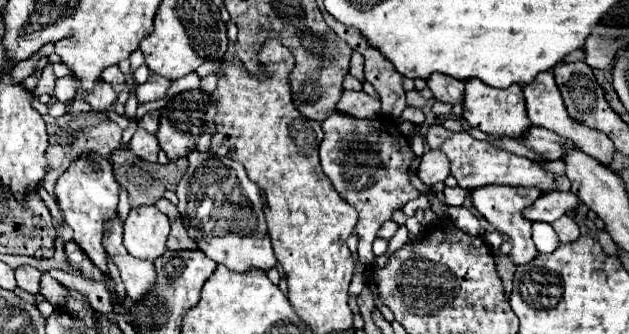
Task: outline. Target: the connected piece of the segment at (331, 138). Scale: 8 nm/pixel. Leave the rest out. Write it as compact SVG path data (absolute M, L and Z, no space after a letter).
M334 112L322 122L324 140L320 144L322 170L338 190L338 194L358 210L358 224L354 234L358 236L358 258L362 264L374 264L372 242L380 226L390 220L392 212L402 208L406 202L420 196L412 186L408 170L414 160L414 152L406 136L398 136L394 122L382 120L354 120Z

